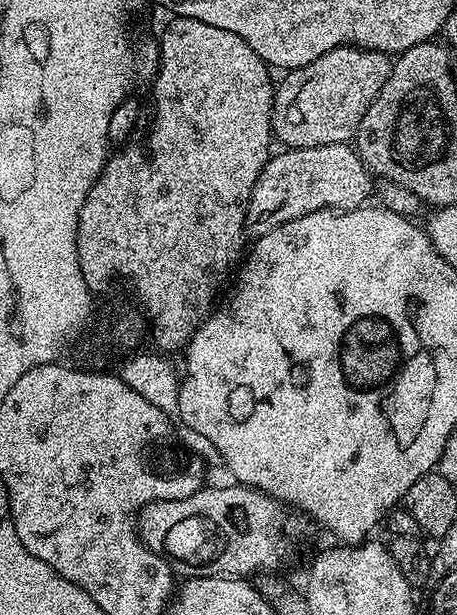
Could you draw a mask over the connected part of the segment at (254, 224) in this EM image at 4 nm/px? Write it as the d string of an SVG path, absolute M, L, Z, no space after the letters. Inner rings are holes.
M350 144L309 147L308 149L287 149L279 152L268 157L265 167L253 187L253 195L247 204L245 229L252 238L264 237L269 231L281 227L281 223L301 219L301 215L309 215L313 211L358 209L368 204L367 196L370 193L372 196L373 193L373 181L371 185L373 174Z

